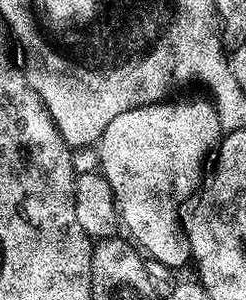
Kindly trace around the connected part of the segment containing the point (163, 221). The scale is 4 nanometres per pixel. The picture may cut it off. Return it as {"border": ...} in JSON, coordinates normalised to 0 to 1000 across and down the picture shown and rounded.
{"border":[[[720,330],[707,343],[687,340],[602,343],[516,377],[484,377],[484,390],[467,390],[467,403],[419,430],[386,493],[411,530],[402,567],[435,590],[451,643],[467,643],[484,743],[504,767],[508,757],[524,767],[520,793],[602,860],[654,873],[679,893],[724,897],[776,863],[768,787],[736,760],[736,687],[801,633],[837,567],[833,527],[846,517],[854,527],[858,507],[894,480],[907,440],[898,383],[862,340],[850,347],[833,330]]]}

